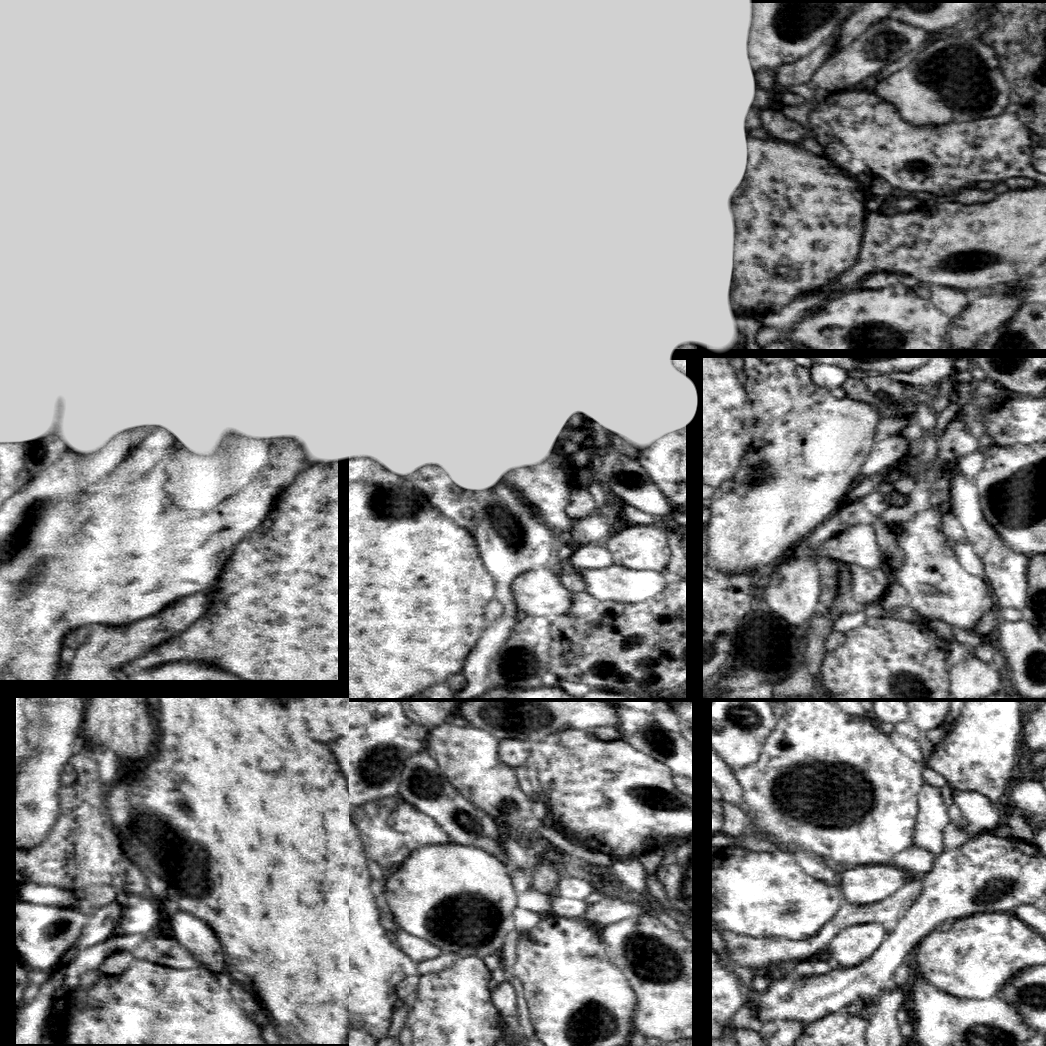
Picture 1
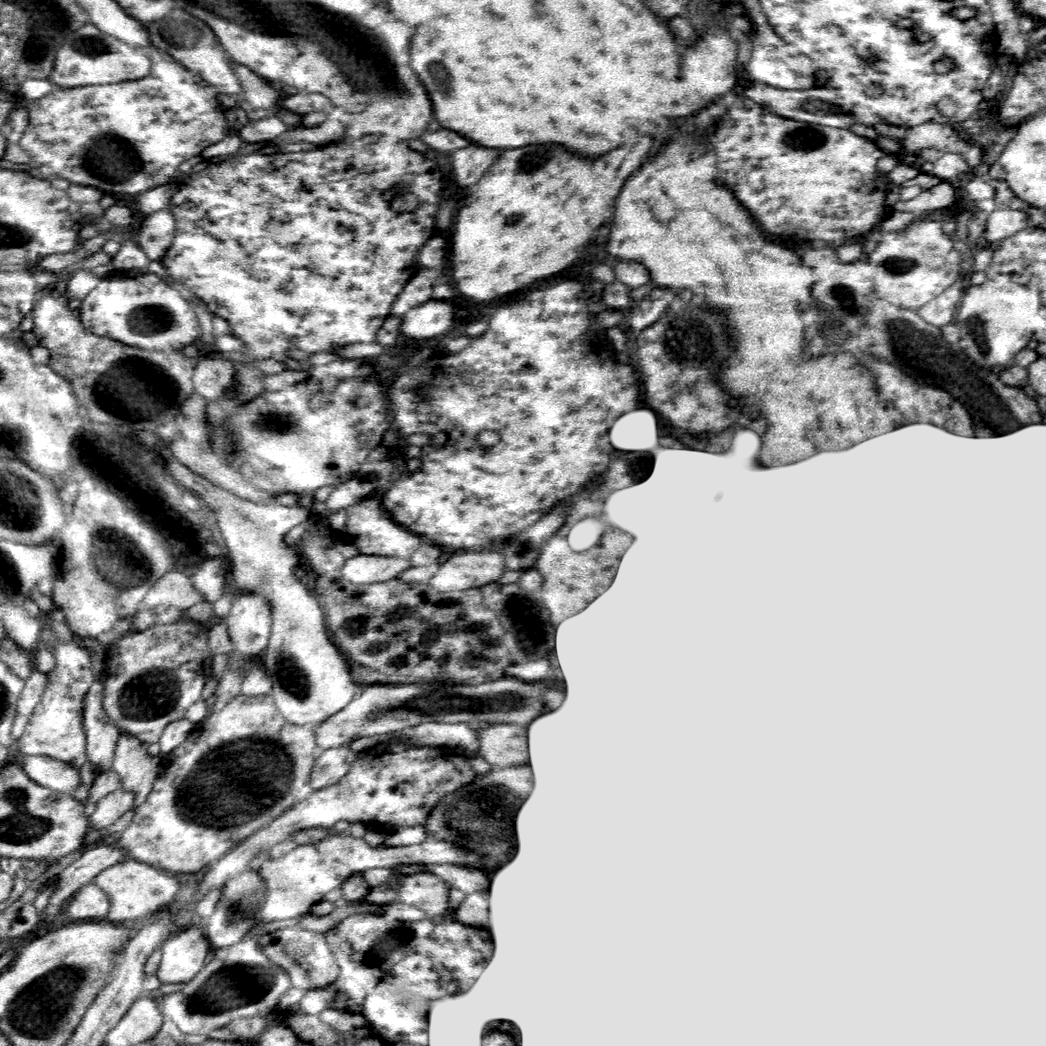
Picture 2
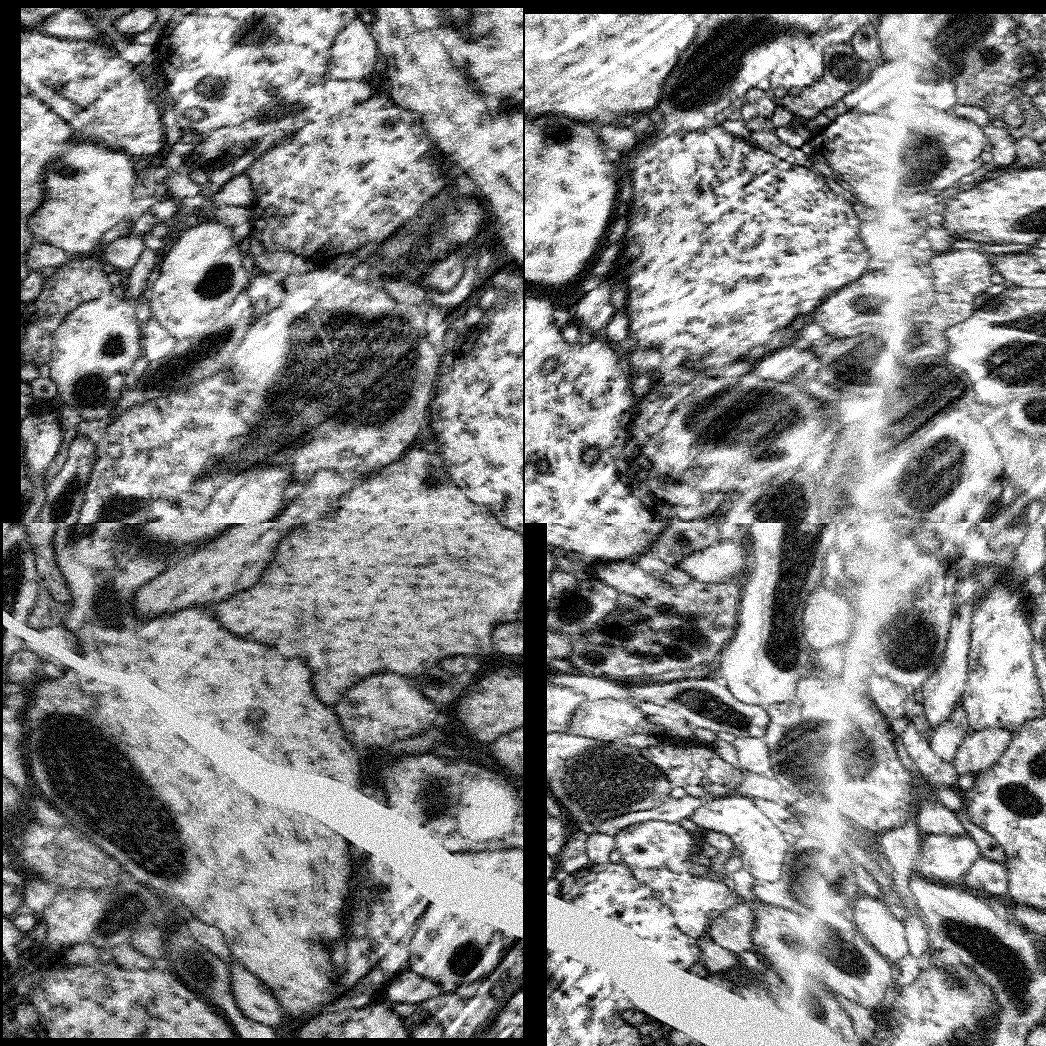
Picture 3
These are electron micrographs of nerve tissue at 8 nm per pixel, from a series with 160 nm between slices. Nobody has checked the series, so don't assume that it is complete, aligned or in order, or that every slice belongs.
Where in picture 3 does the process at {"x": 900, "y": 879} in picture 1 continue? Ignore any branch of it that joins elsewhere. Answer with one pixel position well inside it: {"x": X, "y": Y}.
{"x": 943, "y": 858}

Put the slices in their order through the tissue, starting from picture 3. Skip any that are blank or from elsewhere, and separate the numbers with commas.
3, 2, 1

